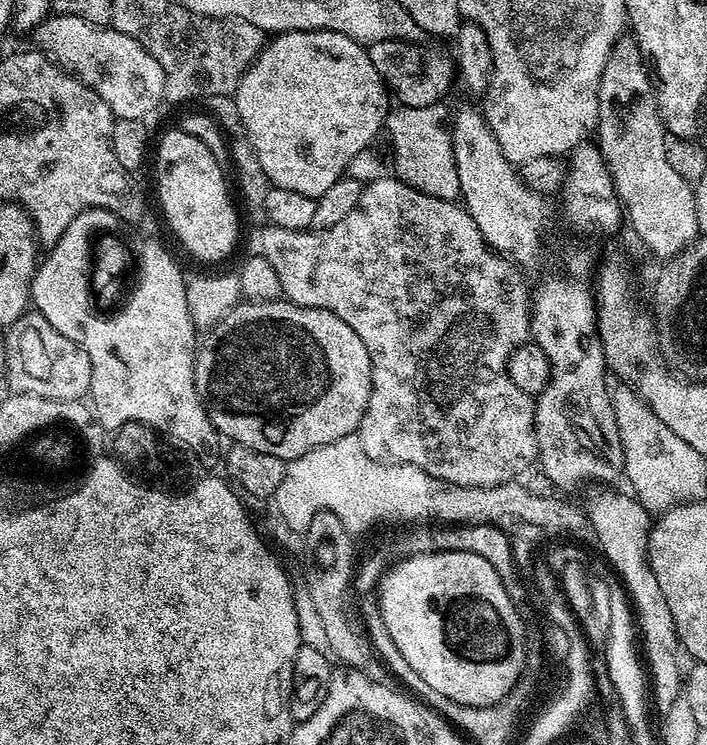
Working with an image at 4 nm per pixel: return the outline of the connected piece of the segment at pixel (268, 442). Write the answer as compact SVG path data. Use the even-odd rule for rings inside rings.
M287 298L271 300L265 304L254 304L251 302L241 302L227 312L224 317L217 322L215 328L203 337L202 343L196 352L196 369L194 370L194 382L200 395L200 402L208 412L208 417L213 426L216 427L217 433L224 436L233 445L241 444L255 452L270 454L276 456L279 460L291 462L302 454L314 450L318 446L326 446L343 436L353 435L359 429L362 422L362 414L368 408L368 399L370 398L370 386L372 385L372 367L370 366L370 354L366 346L362 346L362 338L342 322L334 314L330 314L321 308L307 308L301 304L293 304Z

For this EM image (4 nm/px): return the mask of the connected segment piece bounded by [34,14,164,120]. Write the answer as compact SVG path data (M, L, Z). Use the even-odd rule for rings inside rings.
M49 15L41 24L37 24L34 35L38 43L39 51L55 60L66 72L71 72L77 80L81 80L87 88L94 90L106 106L110 106L113 117L116 120L144 120L164 100L164 74L158 62L135 41L126 34L116 32L111 26L97 26L87 24L77 16Z

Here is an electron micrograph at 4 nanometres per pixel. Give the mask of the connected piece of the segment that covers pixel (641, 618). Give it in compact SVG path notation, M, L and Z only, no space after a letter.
M600 486L595 490L597 492L588 500L586 516L592 519L596 540L628 594L636 618L638 640L642 645L642 659L650 681L650 696L655 707L665 713L682 696L682 649L678 630L674 626L674 614L670 614L670 606L666 606L666 594L662 594L662 586L658 586L658 578L654 578L654 570L648 565L650 513L631 495L612 493L613 489L608 486Z

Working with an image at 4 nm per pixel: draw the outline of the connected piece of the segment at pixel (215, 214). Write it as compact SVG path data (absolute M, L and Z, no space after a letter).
M179 130L168 132L161 138L160 145L154 148L154 160L155 156L156 196L160 199L164 220L176 235L177 242L196 260L216 264L226 259L236 248L240 220L228 193L225 169L198 138L190 138L190 134Z

